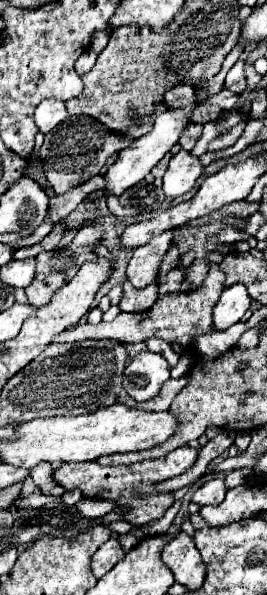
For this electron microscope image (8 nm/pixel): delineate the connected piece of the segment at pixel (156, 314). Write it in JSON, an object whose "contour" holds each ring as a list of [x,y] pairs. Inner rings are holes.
{"contour":[[[212,264],[206,274],[206,280],[200,288],[192,292],[180,292],[176,296],[160,296],[160,300],[152,306],[152,310],[142,314],[126,314],[122,312],[114,322],[100,322],[98,326],[92,324],[76,324],[74,328],[56,336],[54,342],[82,342],[82,340],[116,340],[122,344],[136,344],[144,342],[146,338],[158,336],[168,342],[180,342],[182,350],[192,350],[192,338],[198,334],[213,331],[212,313],[224,290],[224,274],[218,264]]]}

